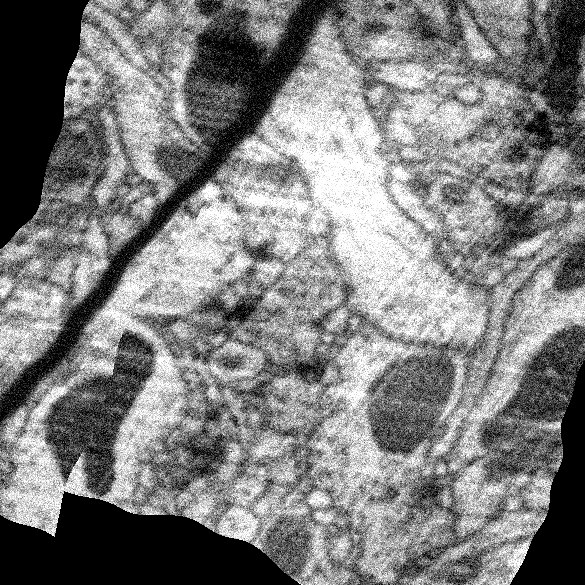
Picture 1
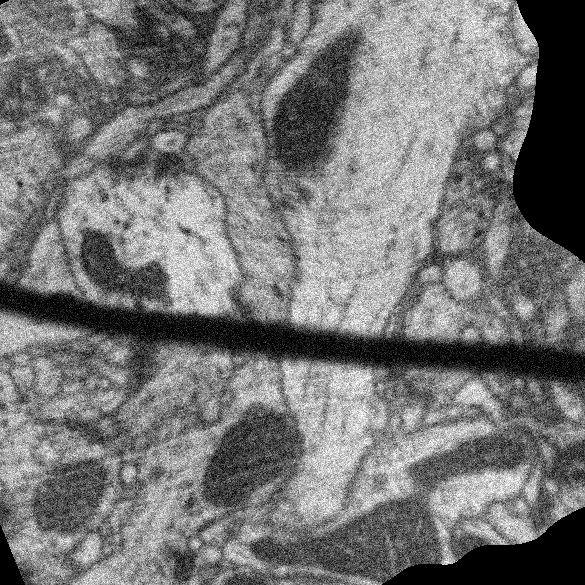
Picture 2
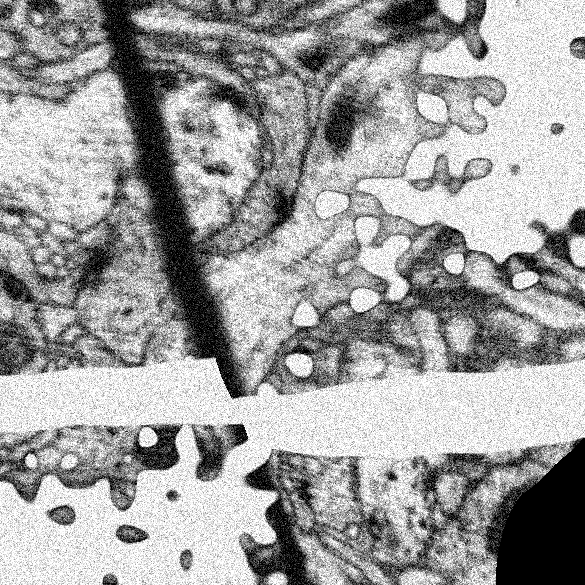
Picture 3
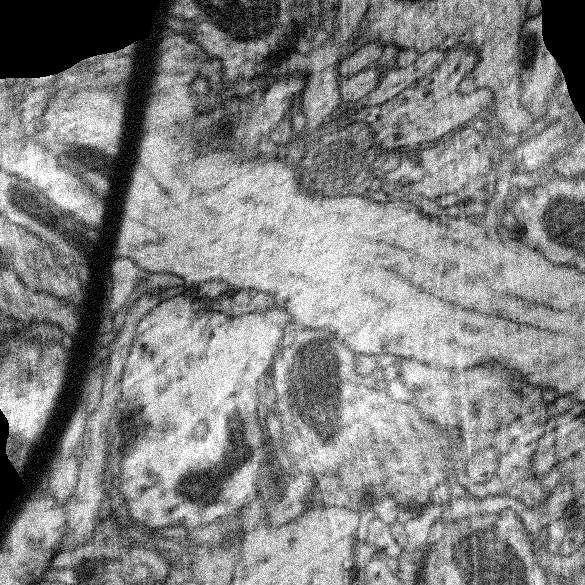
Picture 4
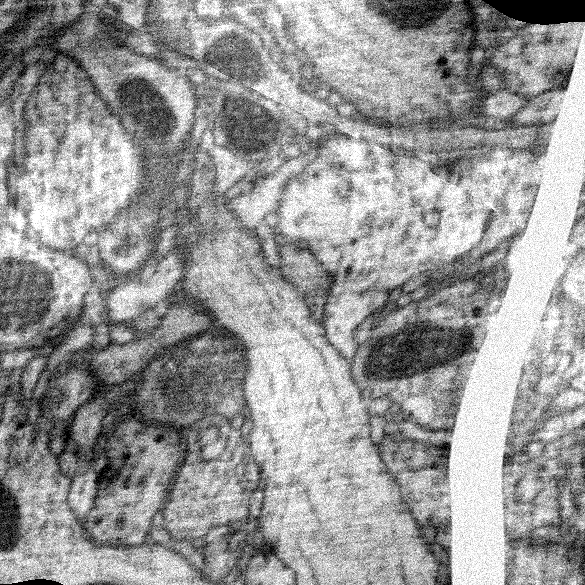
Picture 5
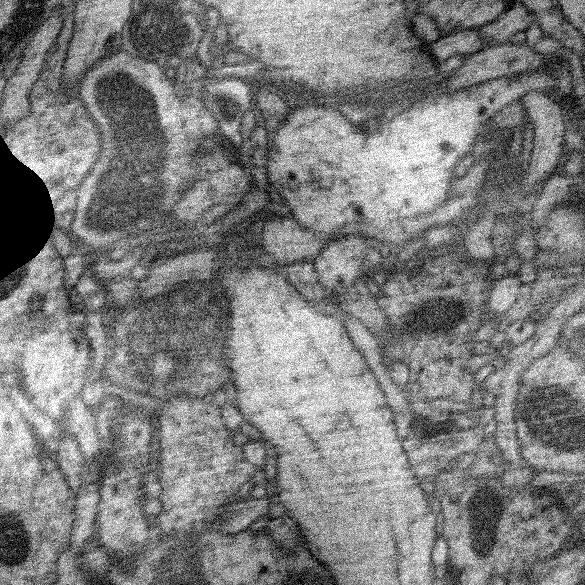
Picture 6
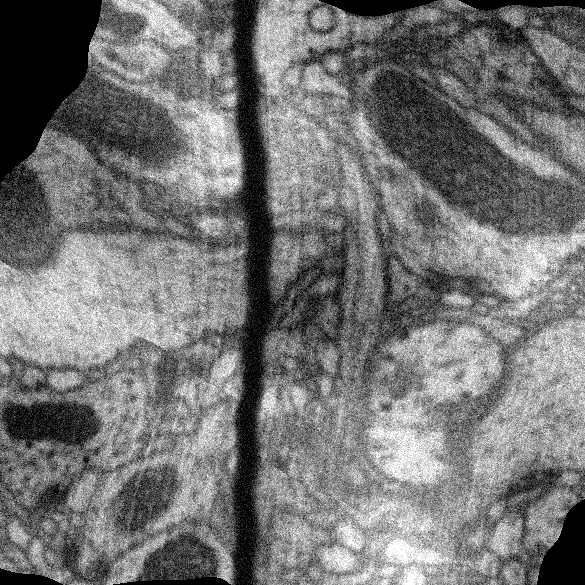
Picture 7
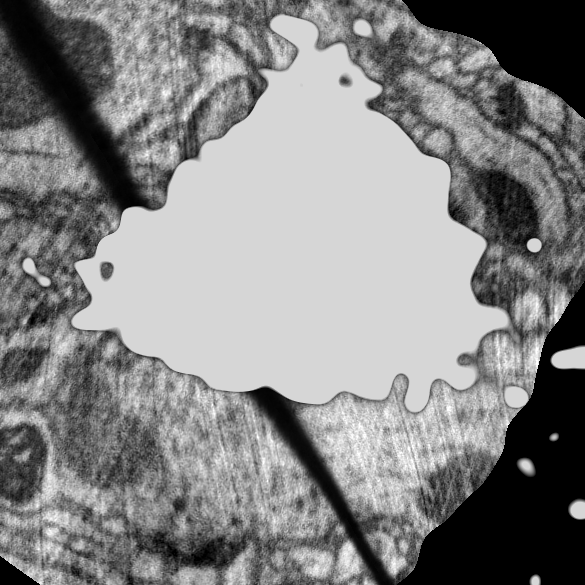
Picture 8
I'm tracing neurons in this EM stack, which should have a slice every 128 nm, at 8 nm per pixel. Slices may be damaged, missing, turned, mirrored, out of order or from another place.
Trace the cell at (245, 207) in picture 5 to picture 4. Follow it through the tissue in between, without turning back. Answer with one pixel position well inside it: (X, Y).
(82, 507)

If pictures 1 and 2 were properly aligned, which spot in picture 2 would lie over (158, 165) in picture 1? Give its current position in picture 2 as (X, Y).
(218, 115)

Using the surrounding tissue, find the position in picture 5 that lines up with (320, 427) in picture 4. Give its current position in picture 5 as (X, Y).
(438, 343)

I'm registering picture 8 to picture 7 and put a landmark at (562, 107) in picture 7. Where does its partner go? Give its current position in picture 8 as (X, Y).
(526, 146)

